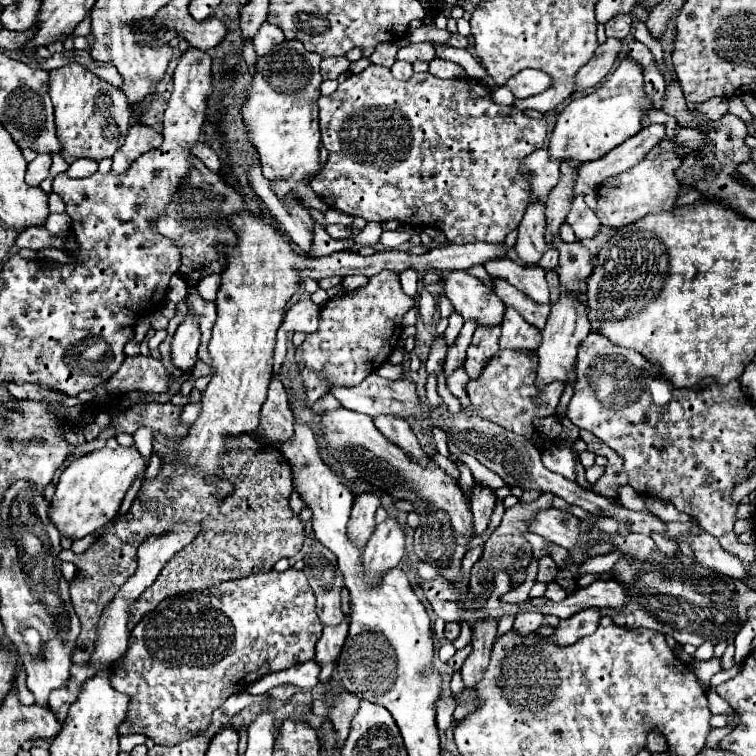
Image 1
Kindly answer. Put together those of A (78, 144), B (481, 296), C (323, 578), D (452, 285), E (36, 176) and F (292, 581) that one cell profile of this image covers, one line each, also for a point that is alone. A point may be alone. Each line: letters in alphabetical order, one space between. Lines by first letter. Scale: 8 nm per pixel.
A
B D
C
E
F

